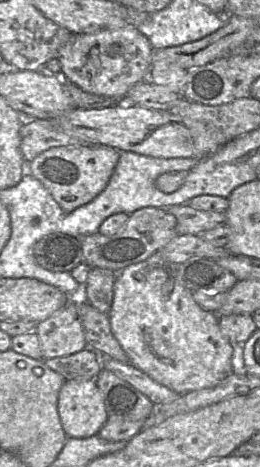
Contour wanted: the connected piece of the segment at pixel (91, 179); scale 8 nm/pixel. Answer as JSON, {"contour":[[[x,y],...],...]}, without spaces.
{"contour":[[[68,145],[51,148],[27,163],[26,172],[38,179],[65,213],[85,205],[107,186],[120,151],[106,145]]]}

